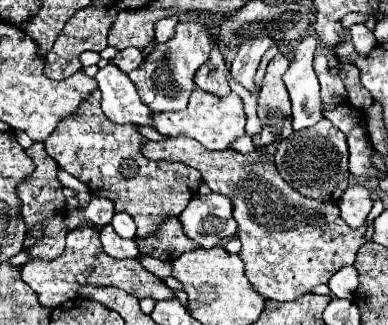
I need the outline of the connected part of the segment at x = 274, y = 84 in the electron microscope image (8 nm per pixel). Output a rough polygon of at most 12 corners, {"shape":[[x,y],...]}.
{"shape":[[278,53],[258,93],[256,147],[292,133],[292,103],[282,81],[290,59]]}

